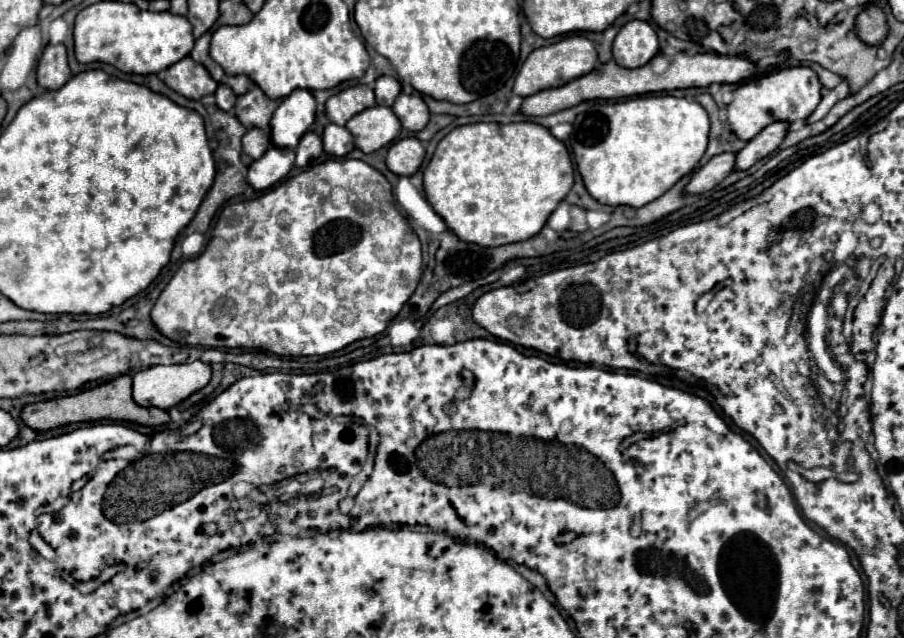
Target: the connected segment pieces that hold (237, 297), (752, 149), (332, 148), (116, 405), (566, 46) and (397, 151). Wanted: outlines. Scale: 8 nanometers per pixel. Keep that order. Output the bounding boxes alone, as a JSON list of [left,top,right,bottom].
[[152,159,422,357],[736,121,790,171],[322,123,354,157],[20,375,170,431],[512,35,598,97],[386,137,424,175]]

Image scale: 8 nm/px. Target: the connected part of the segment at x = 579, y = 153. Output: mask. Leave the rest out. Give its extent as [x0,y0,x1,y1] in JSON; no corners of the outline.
[572,95,710,205]

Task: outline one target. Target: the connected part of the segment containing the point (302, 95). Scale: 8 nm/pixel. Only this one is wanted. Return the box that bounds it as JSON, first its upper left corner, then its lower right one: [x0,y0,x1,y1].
[270,89,316,149]

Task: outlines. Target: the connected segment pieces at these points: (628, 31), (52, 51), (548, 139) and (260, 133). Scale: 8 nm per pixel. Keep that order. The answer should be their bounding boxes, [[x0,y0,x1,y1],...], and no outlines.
[[612,21,660,67],[36,43,72,91],[424,123,574,247],[242,129,272,159]]

